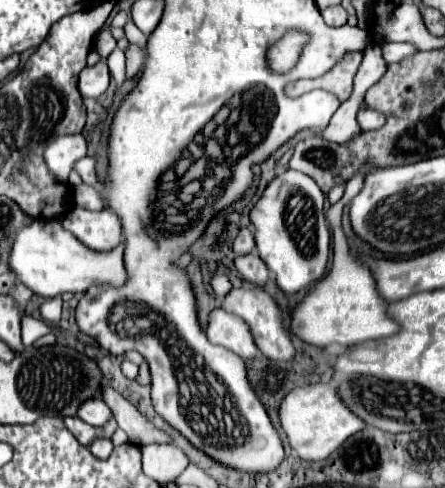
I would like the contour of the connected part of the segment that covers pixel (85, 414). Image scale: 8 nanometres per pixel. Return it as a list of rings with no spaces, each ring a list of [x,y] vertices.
[[[86,399],[80,409],[78,409],[78,417],[90,425],[104,425],[110,417],[112,411],[106,403],[102,403],[102,399]]]

